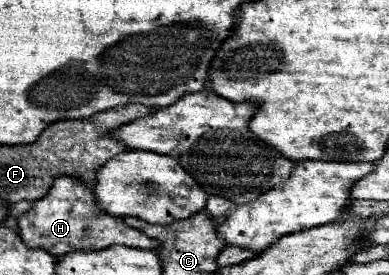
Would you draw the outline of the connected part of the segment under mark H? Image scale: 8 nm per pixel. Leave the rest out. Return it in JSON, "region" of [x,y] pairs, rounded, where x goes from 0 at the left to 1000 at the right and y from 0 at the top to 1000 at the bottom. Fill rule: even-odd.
{"region":[[[159,636],[139,658],[123,709],[103,731],[87,731],[82,760],[67,767],[51,796],[51,862],[82,905],[118,905],[139,935],[159,935],[185,913],[257,913],[283,891],[324,891],[355,905],[406,905],[401,869],[375,862],[365,840],[329,825],[308,789],[288,789],[247,745],[242,702],[231,680],[216,680],[195,644]]]}

